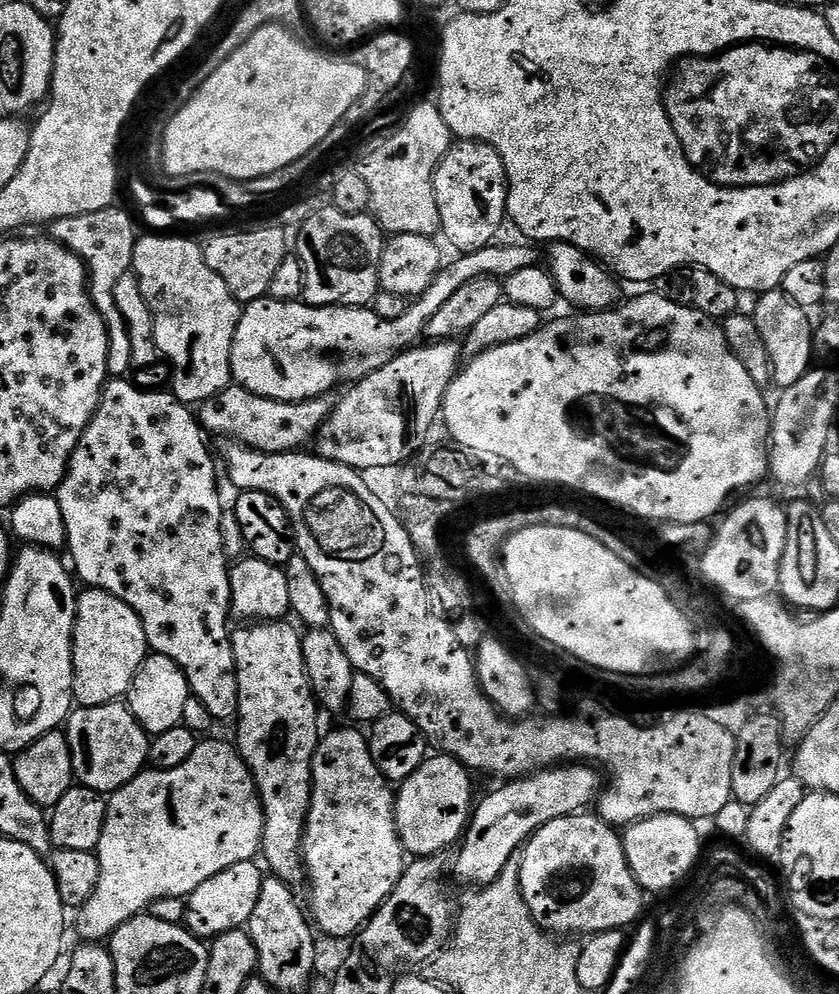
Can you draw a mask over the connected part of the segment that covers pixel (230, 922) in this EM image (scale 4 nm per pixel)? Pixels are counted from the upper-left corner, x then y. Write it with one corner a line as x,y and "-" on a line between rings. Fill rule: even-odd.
247,860
238,862
238,866
230,866
230,870
222,870
222,874
214,874
214,878
209,878
207,882
202,882
202,886
198,886
198,890
194,890
186,898
188,931
201,941
211,942
230,930
244,928
254,914
254,906
258,906
258,894
262,894
262,882
265,878
265,869
256,860

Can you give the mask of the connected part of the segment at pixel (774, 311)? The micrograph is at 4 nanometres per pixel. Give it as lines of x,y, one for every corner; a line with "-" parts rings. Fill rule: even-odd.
779,290
759,293
754,309
758,334
762,334
762,342
766,346
768,362
772,367
771,383
783,390
794,386
798,378
802,378
813,367
812,336
814,320
811,320
809,309
798,306
786,298

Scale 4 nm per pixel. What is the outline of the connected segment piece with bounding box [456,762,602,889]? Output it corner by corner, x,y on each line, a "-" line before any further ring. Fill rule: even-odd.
569,762
563,766
553,766
523,778
512,778
501,788
493,790
489,796
479,797
478,803
472,809
468,827
464,829
459,841
460,853
456,856
456,880
460,884
476,884
477,889
485,888
502,874
506,862
510,862
527,844
529,838
542,826
554,822
558,818
574,816
585,811
584,808
593,803
602,791
602,776
595,767
584,762

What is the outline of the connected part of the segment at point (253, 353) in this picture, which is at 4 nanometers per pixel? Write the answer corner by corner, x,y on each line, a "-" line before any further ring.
527,243
512,244
509,248
489,246
477,252
465,252
457,255
453,264
445,263
439,274
430,282
430,286
422,295
415,297
407,305
405,313
394,321
380,318
371,307
344,308
341,304
331,304
325,308
315,308
307,302
295,300
273,300
265,298
256,300
253,304
243,305
240,321
234,334
232,347
232,380
239,387
250,390
259,396
282,402
302,402
313,400
319,396
329,395
335,384
347,385
355,382
362,376
369,376
374,370
386,366
401,352
408,351
424,336
424,327
442,310
443,304
451,298
466,282
483,280
485,278
507,278
516,271
538,264
536,252

